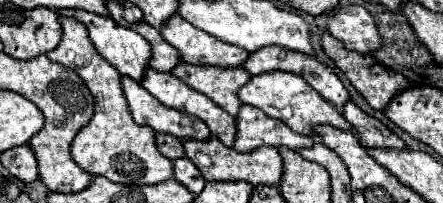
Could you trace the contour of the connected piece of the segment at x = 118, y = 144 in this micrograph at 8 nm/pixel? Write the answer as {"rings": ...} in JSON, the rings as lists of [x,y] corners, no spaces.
{"rings":[[[64,16],[64,18],[60,18],[60,24],[62,24],[64,36],[62,36],[58,48],[48,52],[46,56],[50,60],[74,70],[76,74],[80,74],[80,78],[86,82],[86,86],[90,88],[90,92],[96,100],[94,118],[76,134],[74,142],[72,142],[74,162],[80,168],[84,168],[86,172],[90,172],[92,176],[104,176],[118,184],[146,186],[146,184],[158,184],[168,178],[174,178],[174,166],[172,166],[172,162],[166,160],[166,156],[162,156],[158,152],[152,128],[138,126],[132,120],[132,114],[128,112],[128,102],[124,100],[124,92],[120,88],[122,76],[120,76],[120,72],[116,72],[116,68],[112,68],[108,64],[108,60],[104,60],[96,52],[92,40],[88,36],[88,28],[84,28],[84,22]]]}

